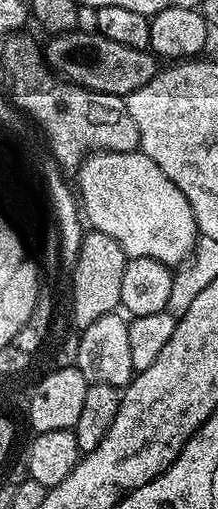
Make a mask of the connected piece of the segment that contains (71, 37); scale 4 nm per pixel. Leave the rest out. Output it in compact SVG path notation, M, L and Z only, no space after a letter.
M69 30L67 34L55 34L49 39L50 43L45 43L44 57L51 70L57 72L61 77L65 78L67 82L74 82L77 86L83 86L89 90L95 90L101 94L117 94L119 96L129 96L132 92L136 92L140 88L144 88L150 81L155 78L160 69L160 62L155 55L151 54L149 49L137 50L136 48L128 48L128 44L116 44L116 40L108 40L103 34L86 34L82 30Z

